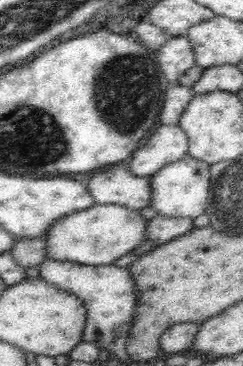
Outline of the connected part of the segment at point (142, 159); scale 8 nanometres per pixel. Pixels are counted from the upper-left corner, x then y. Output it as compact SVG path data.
M180 124L160 126L142 144L124 164L136 176L151 176L188 155L188 137Z

